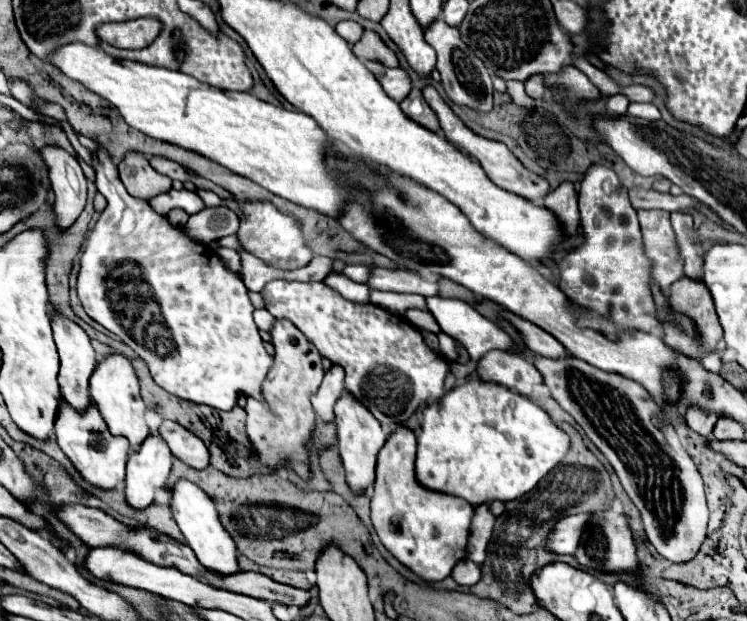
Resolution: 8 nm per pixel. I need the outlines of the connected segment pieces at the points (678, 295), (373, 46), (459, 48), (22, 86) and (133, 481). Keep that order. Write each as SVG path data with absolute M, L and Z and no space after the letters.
M688 275L680 277L676 283L672 283L672 289L670 289L670 307L674 311L680 311L680 313L686 313L698 327L698 333L700 333L700 339L690 339L686 337L680 329L672 327L672 325L664 325L664 343L670 343L672 349L688 355L688 357L694 357L694 359L702 359L706 355L710 355L720 339L722 339L722 327L720 327L720 321L718 321L718 315L716 315L716 307L714 307L714 299L708 291L708 287L700 281L700 279L692 279Z
M364 31L362 39L352 45L352 51L358 59L374 59L388 67L400 65L396 53L382 41L382 37L376 31Z
M436 19L426 27L424 37L436 49L436 57L438 57L436 69L440 71L442 85L444 85L444 91L448 93L448 97L458 105L468 105L468 107L474 107L478 111L490 111L494 105L494 101L492 101L494 87L492 87L490 75L486 71L486 65L462 41L458 27L452 27L452 25L444 23L442 19Z
M10 77L10 79L8 79L8 87L10 87L12 97L18 99L18 101L20 101L22 105L26 105L28 109L32 109L36 115L40 115L38 109L48 103L48 101L40 99L40 97L34 93L32 85L28 85L28 81L24 81L24 79L18 79L18 77L14 79L14 77Z
M150 433L138 451L132 451L126 467L126 501L144 509L154 501L156 491L166 483L172 469L172 453L162 435Z

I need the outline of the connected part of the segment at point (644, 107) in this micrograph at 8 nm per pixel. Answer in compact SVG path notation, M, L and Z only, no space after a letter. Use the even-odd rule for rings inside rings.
M630 103L628 105L628 113L634 115L634 117L648 119L648 121L661 119L661 113L653 103Z

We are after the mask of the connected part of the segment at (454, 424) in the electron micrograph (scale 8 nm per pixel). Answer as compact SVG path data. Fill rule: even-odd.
M478 375L468 377L462 385L456 385L452 391L442 395L440 401L426 405L422 415L416 455L418 481L428 489L464 497L472 505L496 499L512 501L522 497L524 493L532 491L536 483L570 451L570 435L562 431L540 405L520 395L518 391L484 381Z

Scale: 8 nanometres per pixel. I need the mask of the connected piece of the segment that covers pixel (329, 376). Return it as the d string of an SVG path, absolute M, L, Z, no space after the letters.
M332 365L330 371L324 375L322 385L318 387L316 395L312 397L314 411L324 419L332 421L334 419L334 403L344 391L344 369L338 365Z

